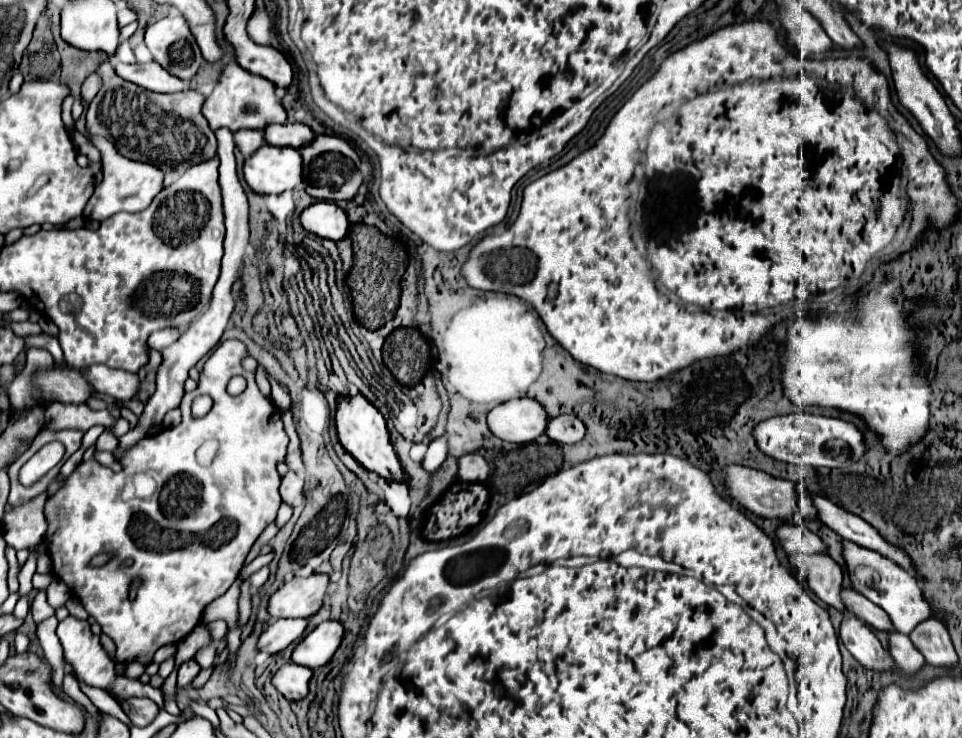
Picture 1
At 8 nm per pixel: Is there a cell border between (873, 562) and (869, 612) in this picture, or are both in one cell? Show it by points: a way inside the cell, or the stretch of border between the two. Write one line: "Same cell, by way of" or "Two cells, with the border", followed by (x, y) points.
Two cells, with the border (854, 589), (887, 612), (893, 625), (895, 625), (896, 632)

